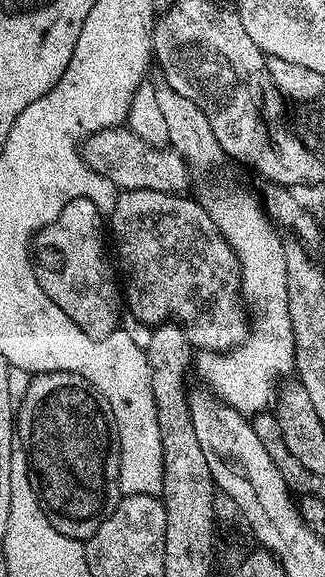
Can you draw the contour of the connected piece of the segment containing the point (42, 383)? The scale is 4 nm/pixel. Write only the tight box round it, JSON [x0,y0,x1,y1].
[16,371,123,541]

